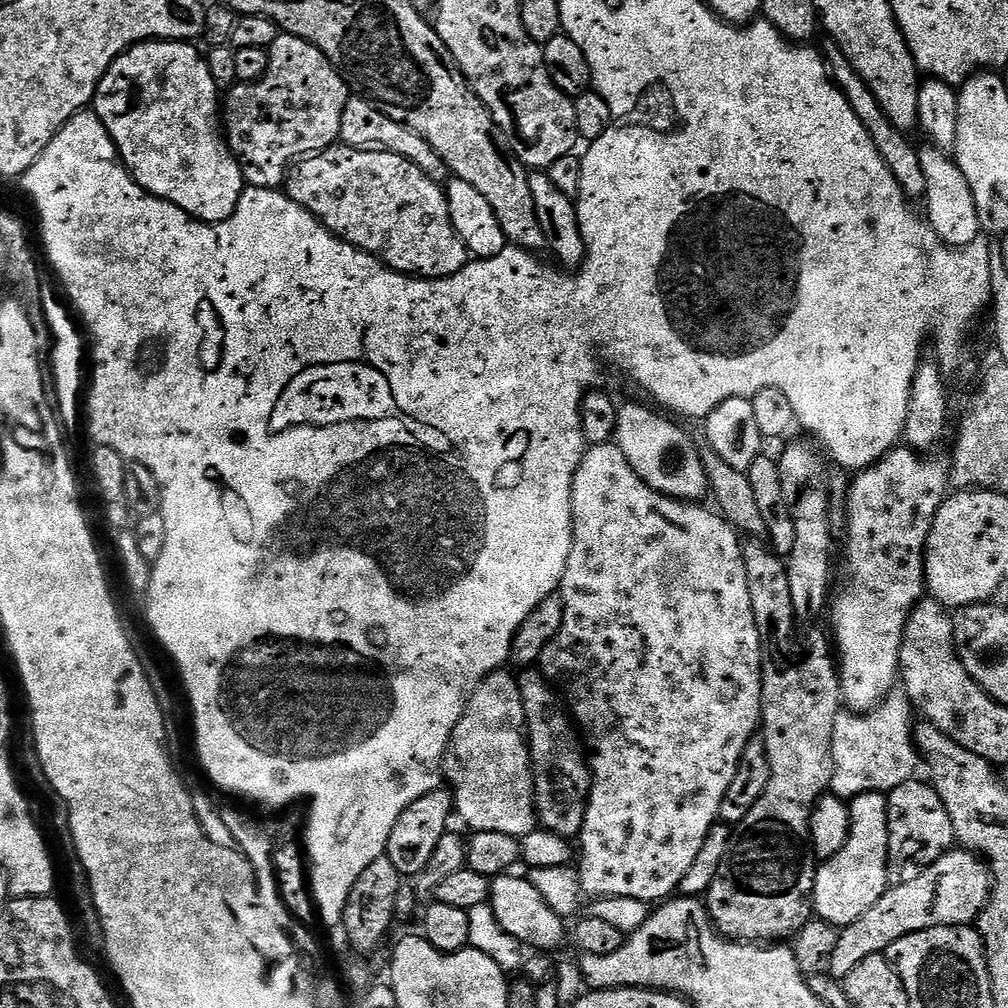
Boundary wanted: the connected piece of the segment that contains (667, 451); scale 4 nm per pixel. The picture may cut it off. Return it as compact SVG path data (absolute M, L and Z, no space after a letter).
M621 403L619 410L614 443L626 454L626 462L630 462L634 474L663 496L689 502L703 501L703 496L709 495L708 479L701 464L700 448L688 437L687 430L679 428L675 419L659 411L651 412L640 404Z

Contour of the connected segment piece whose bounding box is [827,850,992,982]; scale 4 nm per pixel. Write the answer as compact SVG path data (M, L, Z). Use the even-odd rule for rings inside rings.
M949 850L940 856L918 878L894 884L878 898L857 921L842 928L834 946L827 971L836 981L842 982L862 962L862 958L879 956L898 938L942 926L968 926L979 917L992 892L992 873L987 863L975 852Z

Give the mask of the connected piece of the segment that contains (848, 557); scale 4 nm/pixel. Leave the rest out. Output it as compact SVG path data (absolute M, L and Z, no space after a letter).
M897 446L877 464L859 469L846 492L848 541L844 544L844 581L830 600L830 636L838 657L840 694L849 712L871 712L888 699L893 691L892 683L898 680L904 627L916 603L926 596L924 547L928 544L936 512L950 492L948 464L928 459L932 458L913 452L907 446Z

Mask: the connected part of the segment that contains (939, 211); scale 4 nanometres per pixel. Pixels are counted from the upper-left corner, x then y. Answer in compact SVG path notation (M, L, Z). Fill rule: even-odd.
M933 146L925 147L919 149L919 154L922 174L926 174L928 195L924 197L922 204L923 207L928 207L927 222L942 243L949 244L951 248L965 248L974 243L982 232L978 206L974 206L974 194L970 194L970 182L966 182L966 174L962 174L949 153Z

